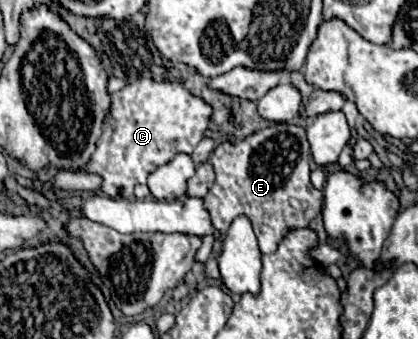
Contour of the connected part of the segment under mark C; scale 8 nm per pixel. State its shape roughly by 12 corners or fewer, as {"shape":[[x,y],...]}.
{"shape":[[138,79],[86,167],[134,185],[204,137],[212,107],[180,81]]}

